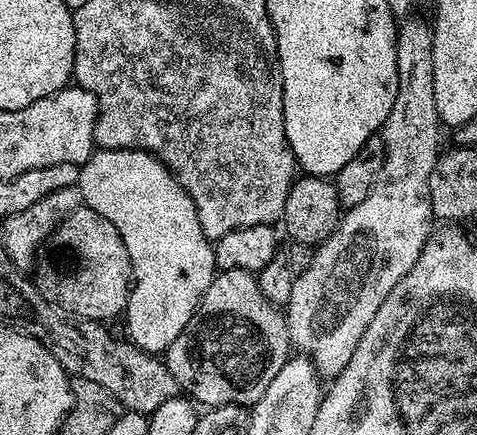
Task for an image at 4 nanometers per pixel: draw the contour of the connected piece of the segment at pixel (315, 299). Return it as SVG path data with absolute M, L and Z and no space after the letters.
M407 16L398 23L395 51L399 83L397 100L393 100L393 108L381 131L383 147L387 150L381 176L377 176L373 192L369 192L369 196L365 196L361 204L350 207L340 217L339 227L314 251L309 268L294 279L292 298L285 307L292 347L300 355L310 358L315 369L327 380L335 379L343 371L345 364L353 360L353 352L357 352L357 344L361 336L365 336L365 328L369 328L373 316L377 316L377 308L381 308L385 296L393 292L397 280L401 280L401 276L405 276L409 268L413 268L433 233L429 172L433 172L433 164L441 153L441 145L439 146L441 123L437 112L437 100L433 96L431 31L432 27L428 23L426 26L419 16Z

